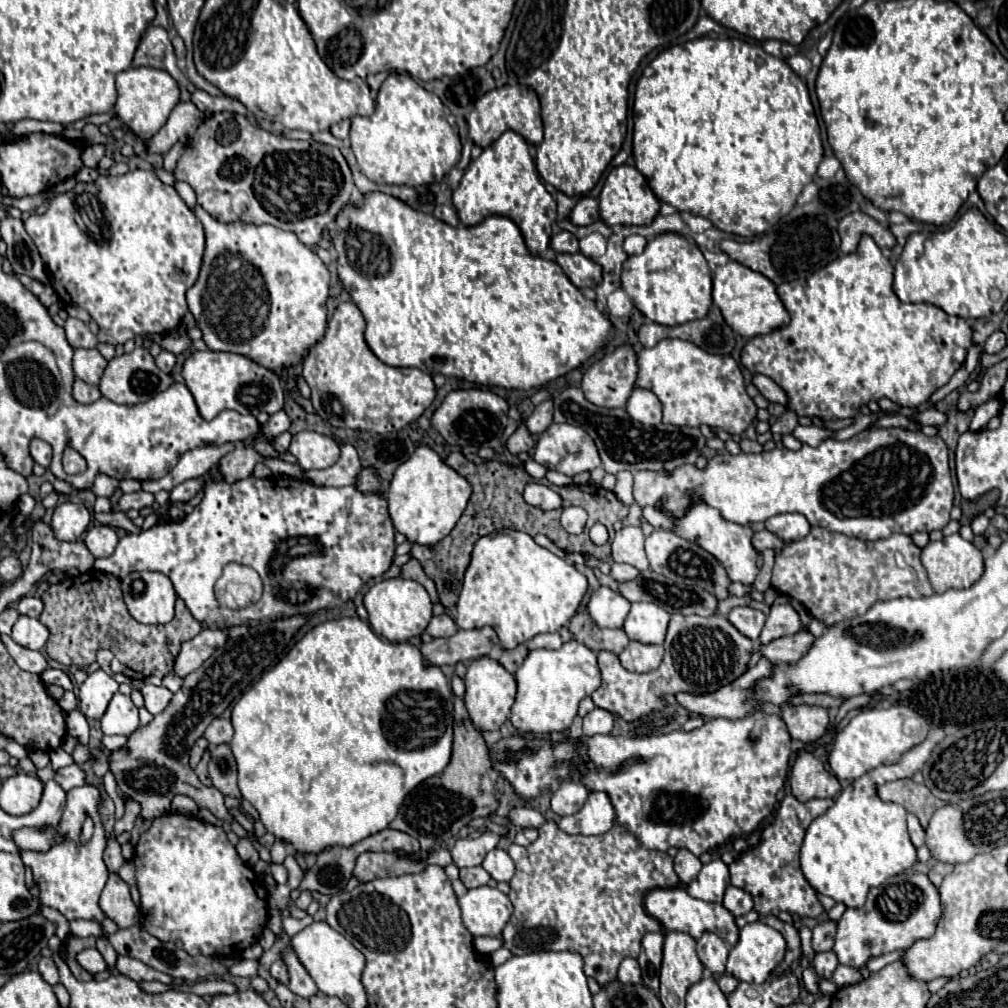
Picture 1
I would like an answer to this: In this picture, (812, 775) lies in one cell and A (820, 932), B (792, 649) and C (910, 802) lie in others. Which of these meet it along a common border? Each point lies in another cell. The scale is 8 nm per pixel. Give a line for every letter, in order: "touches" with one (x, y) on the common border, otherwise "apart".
A: apart
B: apart
C: apart

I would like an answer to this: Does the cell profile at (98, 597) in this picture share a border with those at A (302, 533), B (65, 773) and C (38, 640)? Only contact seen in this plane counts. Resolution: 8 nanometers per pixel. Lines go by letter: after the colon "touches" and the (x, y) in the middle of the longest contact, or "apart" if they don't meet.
A: touches (190, 612)
B: apart
C: touches (48, 631)

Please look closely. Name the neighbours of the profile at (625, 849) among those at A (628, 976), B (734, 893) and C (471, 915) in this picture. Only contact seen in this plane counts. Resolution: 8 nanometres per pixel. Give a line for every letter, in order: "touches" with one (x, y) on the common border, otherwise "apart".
A: touches (620, 964)
B: apart
C: touches (510, 916)

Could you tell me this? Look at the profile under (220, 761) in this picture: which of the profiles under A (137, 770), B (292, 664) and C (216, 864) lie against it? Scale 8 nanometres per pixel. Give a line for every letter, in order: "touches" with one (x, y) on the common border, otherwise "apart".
A: touches (218, 790)
B: touches (236, 771)
C: apart

